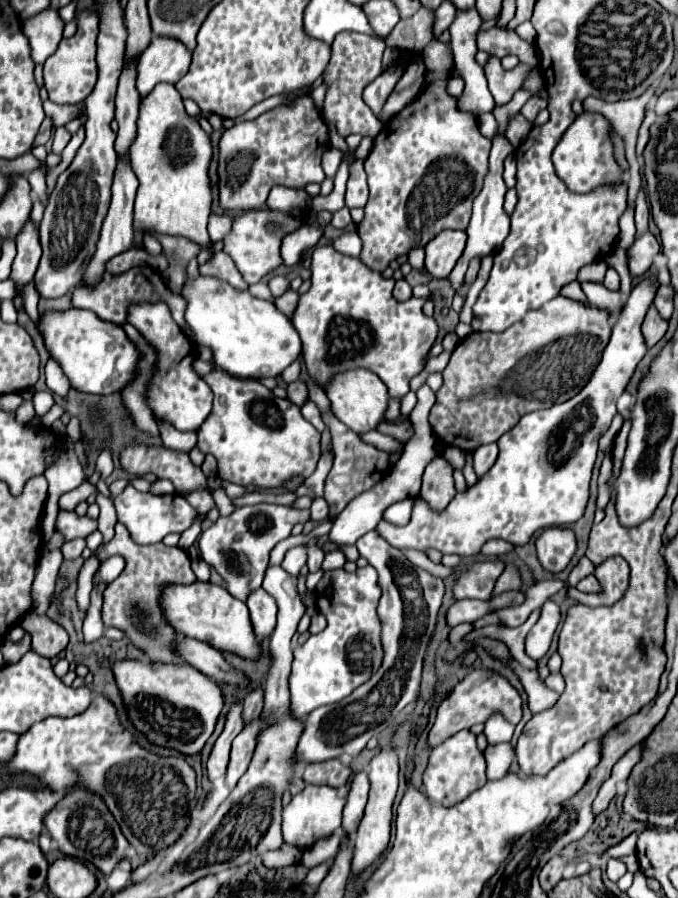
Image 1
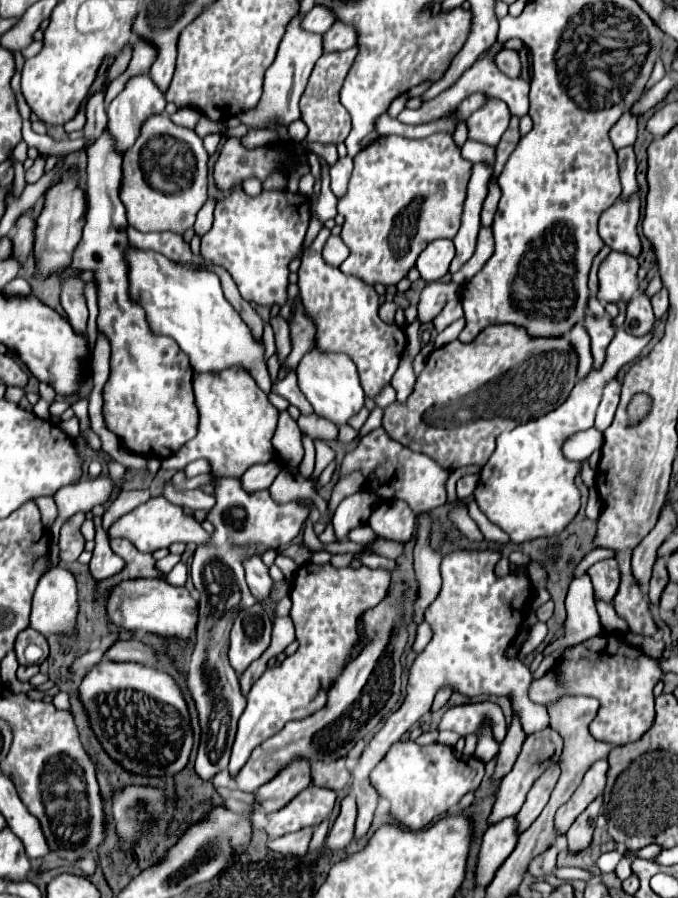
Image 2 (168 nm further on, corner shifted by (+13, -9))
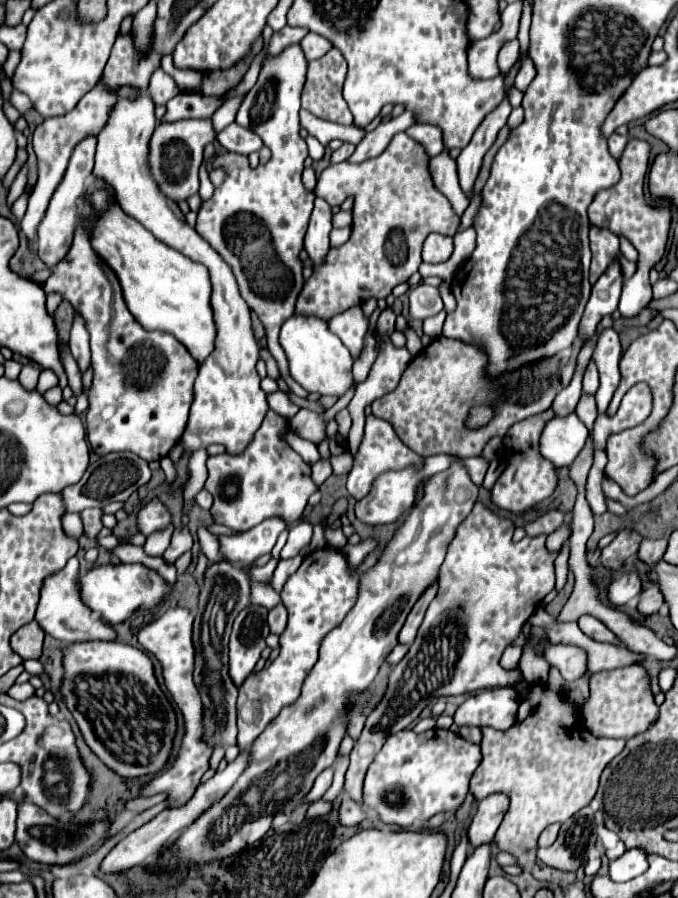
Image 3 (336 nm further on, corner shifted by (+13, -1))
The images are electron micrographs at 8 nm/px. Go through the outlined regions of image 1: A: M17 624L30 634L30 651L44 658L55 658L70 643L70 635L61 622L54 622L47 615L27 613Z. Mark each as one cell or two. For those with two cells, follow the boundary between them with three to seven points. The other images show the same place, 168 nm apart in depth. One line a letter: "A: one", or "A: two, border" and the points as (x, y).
A: one

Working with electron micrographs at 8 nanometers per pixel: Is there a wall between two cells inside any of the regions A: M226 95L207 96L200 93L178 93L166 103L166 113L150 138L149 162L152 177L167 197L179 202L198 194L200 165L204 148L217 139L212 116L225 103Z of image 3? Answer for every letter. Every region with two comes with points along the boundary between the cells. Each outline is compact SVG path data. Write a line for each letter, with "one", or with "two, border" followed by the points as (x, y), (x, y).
A: two, border (210, 118), (186, 118), (174, 122), (159, 122), (157, 124)

